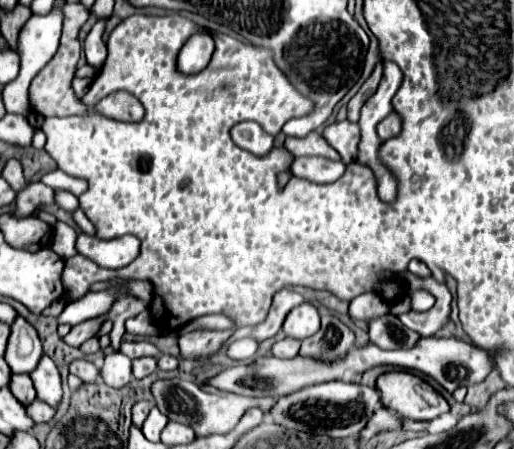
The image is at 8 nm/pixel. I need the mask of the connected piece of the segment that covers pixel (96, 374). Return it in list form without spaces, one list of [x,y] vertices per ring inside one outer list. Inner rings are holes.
[[[74,360],[74,364],[70,364],[70,372],[74,376],[78,376],[82,382],[98,382],[100,380],[100,370],[88,360]]]

